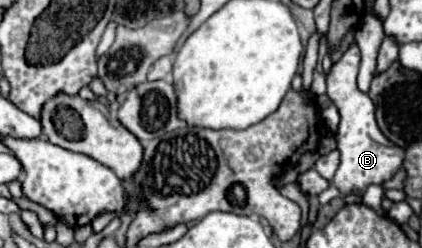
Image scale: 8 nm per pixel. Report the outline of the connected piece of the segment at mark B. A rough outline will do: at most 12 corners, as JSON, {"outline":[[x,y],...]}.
{"outline":[[351,45],[327,75],[339,111],[333,185],[363,195],[403,165],[405,151],[375,121],[357,87]]}

